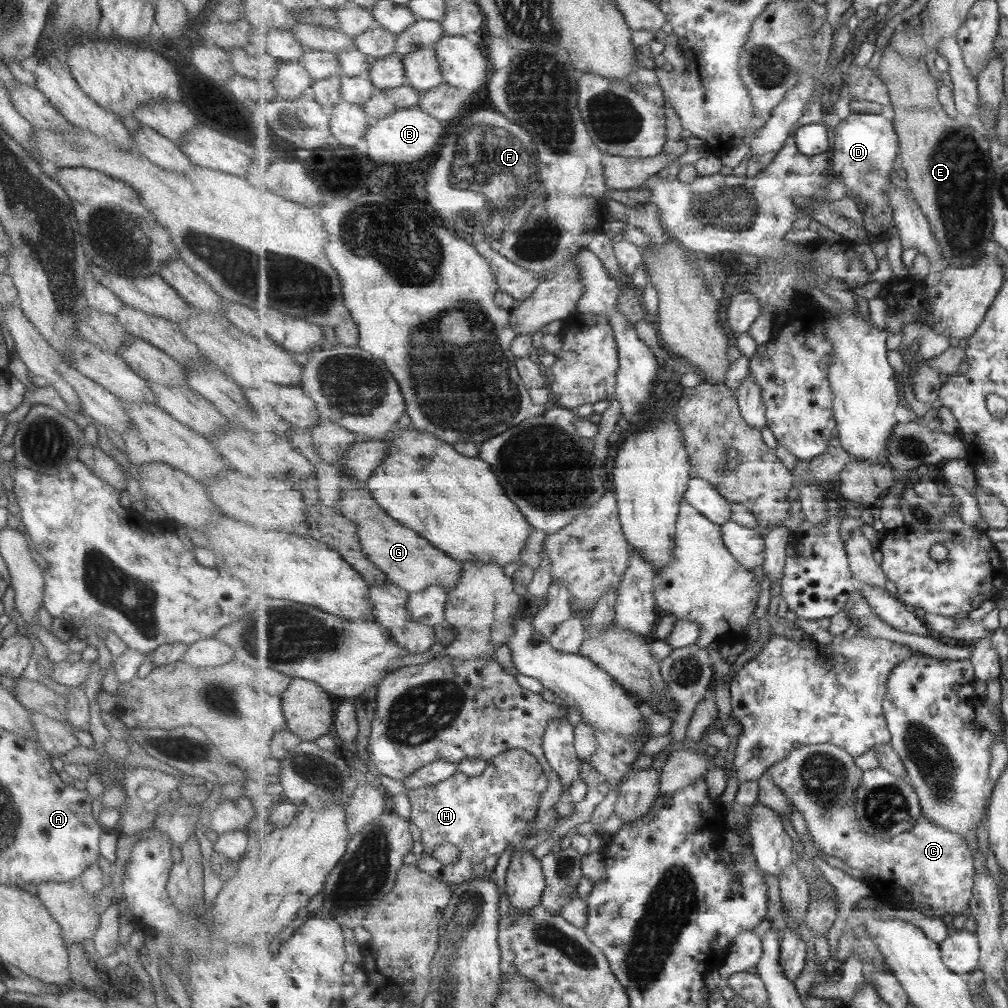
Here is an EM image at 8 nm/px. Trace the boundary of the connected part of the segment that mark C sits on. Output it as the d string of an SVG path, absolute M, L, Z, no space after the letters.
M827 742L801 745L768 771L805 816L814 844L847 866L865 870L881 905L910 908L947 918L968 913L975 891L976 871L973 866L975 857L965 836L941 828L935 820L923 814L910 831L896 837L879 840L863 830L856 804L865 770L844 748Z

